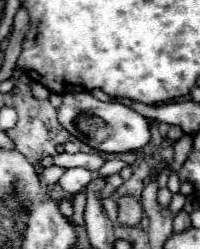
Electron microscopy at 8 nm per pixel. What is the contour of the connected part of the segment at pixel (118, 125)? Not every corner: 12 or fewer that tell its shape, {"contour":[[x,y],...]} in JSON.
{"contour":[[68,92],[62,126],[112,154],[140,150],[148,120],[90,92]]}

